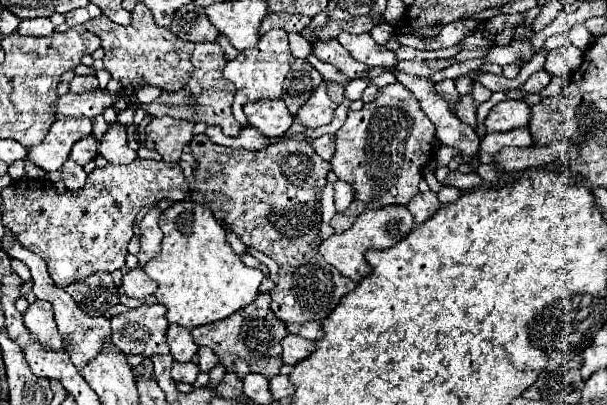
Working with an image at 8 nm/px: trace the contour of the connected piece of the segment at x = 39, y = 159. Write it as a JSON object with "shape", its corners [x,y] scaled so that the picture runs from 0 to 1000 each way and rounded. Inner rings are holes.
{"shape":[[[97,294],[64,358],[48,363],[44,393],[74,422],[97,422],[117,363],[143,333],[150,333],[150,294]]]}

